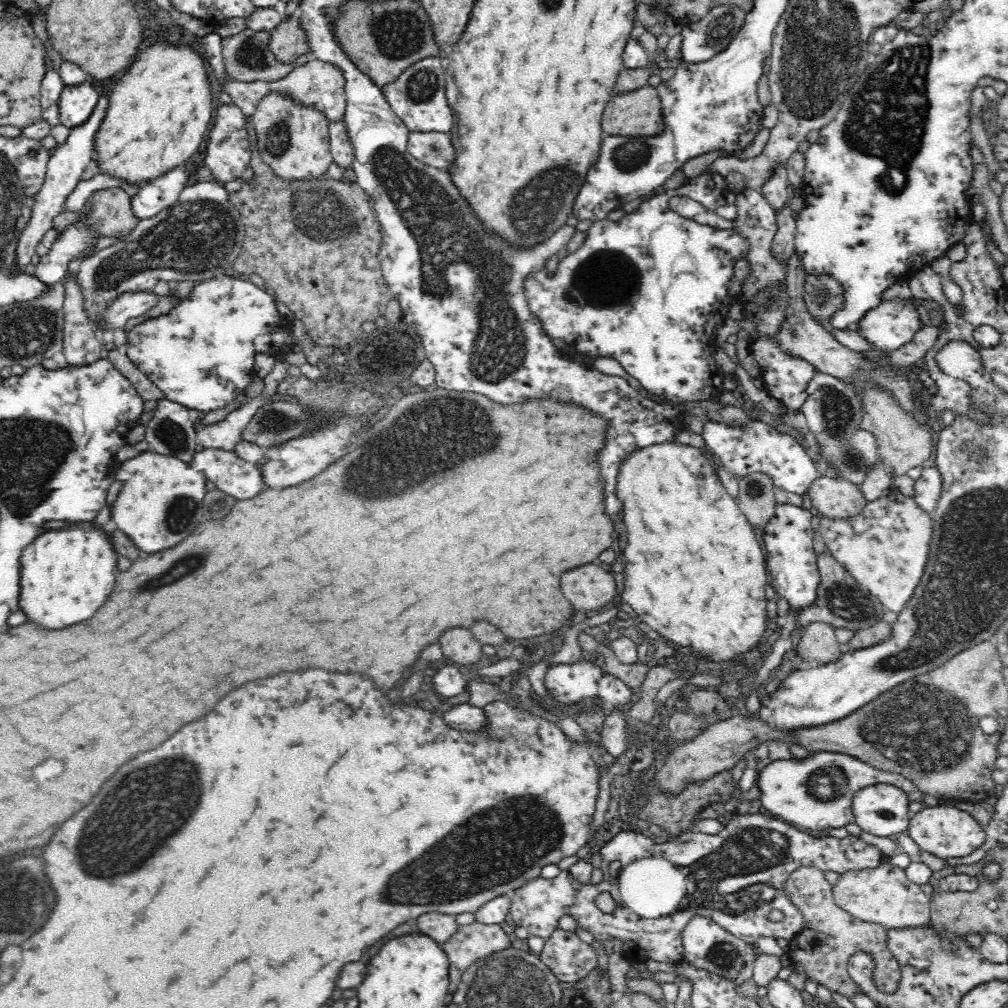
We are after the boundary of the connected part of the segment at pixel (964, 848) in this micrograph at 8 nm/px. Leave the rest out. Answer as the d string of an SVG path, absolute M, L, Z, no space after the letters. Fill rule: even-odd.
M946 805L916 809L916 814L909 820L907 831L922 851L928 851L942 859L968 856L984 844L986 837L983 826L970 812Z

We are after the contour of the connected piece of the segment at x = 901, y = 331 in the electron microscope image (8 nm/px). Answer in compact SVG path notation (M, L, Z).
M904 298L882 301L858 324L858 331L874 343L874 351L884 354L910 342L923 325L914 300Z

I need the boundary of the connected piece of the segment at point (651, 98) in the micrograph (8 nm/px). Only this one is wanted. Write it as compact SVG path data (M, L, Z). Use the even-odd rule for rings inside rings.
M649 84L613 93L602 114L602 128L608 135L654 136L662 127L659 96Z

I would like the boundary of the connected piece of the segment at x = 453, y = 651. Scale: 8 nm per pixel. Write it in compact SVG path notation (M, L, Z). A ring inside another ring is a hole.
M450 628L440 634L440 648L454 664L470 665L481 660L482 642L468 628Z

